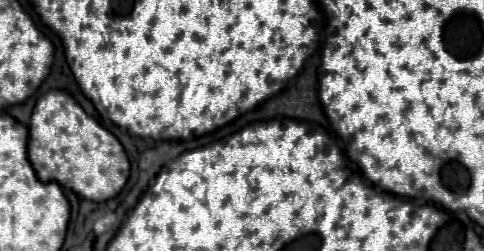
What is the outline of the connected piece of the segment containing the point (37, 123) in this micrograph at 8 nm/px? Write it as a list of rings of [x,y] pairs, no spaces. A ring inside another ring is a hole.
[[[62,90],[46,92],[30,118],[28,158],[42,182],[58,182],[76,194],[104,202],[114,198],[130,176],[130,160],[118,138],[88,116],[82,106]]]

